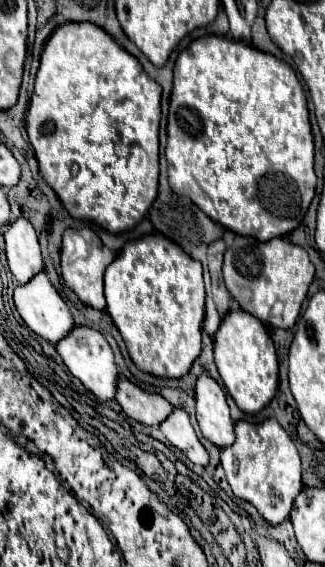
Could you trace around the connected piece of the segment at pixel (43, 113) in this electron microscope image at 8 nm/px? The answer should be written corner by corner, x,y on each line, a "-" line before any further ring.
65,24
59,26
51,38
47,40
43,54
41,54
41,66
39,72
35,76
35,90
31,94
29,100
29,110
25,116
25,128
29,134
29,144
35,150
35,158
39,162
39,174
43,176
43,180
55,190
55,194
59,196
59,200
63,202
65,210
79,220
93,220
97,222
103,230
111,232
111,234
121,234
125,230
131,230
135,224
139,224
143,220
143,216
147,214
149,206
153,204
153,200
157,198
157,180
159,180
159,100
161,100
161,86
157,82
153,82
151,78
143,78
143,66
137,58
133,58
127,50
121,50
121,46
117,46
117,42
105,34
105,30
101,30
99,26
93,24

